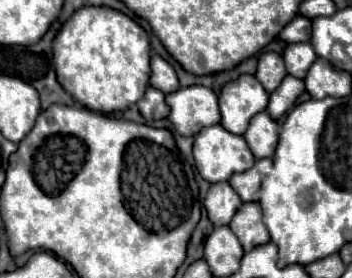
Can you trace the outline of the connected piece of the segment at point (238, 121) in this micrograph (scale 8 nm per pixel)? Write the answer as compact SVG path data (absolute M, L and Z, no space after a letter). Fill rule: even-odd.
M240 75L236 81L224 85L220 93L220 113L224 129L242 135L248 129L250 119L264 111L268 105L268 93L256 81L254 75Z

